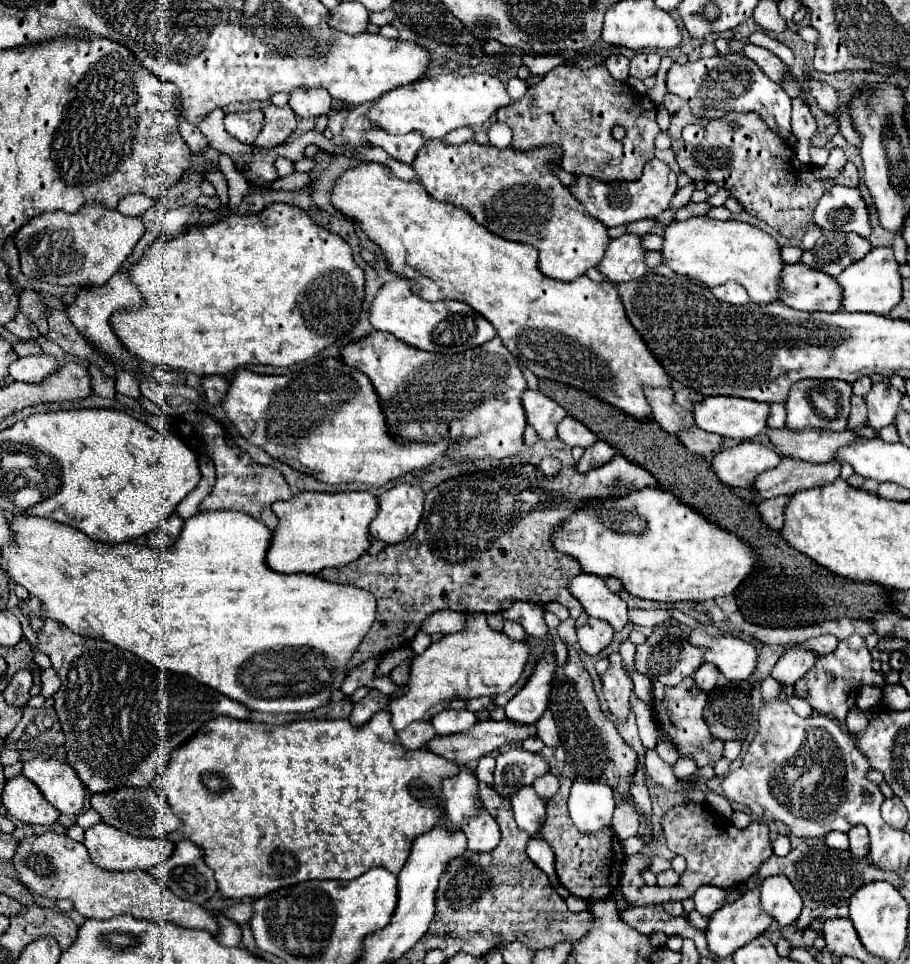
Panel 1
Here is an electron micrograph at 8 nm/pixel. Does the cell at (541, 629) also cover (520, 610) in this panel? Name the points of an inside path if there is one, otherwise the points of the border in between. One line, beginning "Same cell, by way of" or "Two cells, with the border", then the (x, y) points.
Same cell, by way of (533, 620)

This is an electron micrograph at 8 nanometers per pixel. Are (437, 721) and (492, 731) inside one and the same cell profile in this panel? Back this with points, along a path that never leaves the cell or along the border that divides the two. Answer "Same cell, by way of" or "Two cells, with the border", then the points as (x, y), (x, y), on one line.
Two cells, with the border (437, 735), (439, 737), (442, 737), (449, 736), (450, 734), (463, 734), (470, 730), (470, 728), (473, 728), (477, 724), (477, 722)

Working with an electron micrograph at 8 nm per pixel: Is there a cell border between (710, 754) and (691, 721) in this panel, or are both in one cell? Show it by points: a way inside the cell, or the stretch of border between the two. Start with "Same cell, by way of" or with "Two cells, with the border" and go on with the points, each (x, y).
Same cell, by way of (704, 739)

